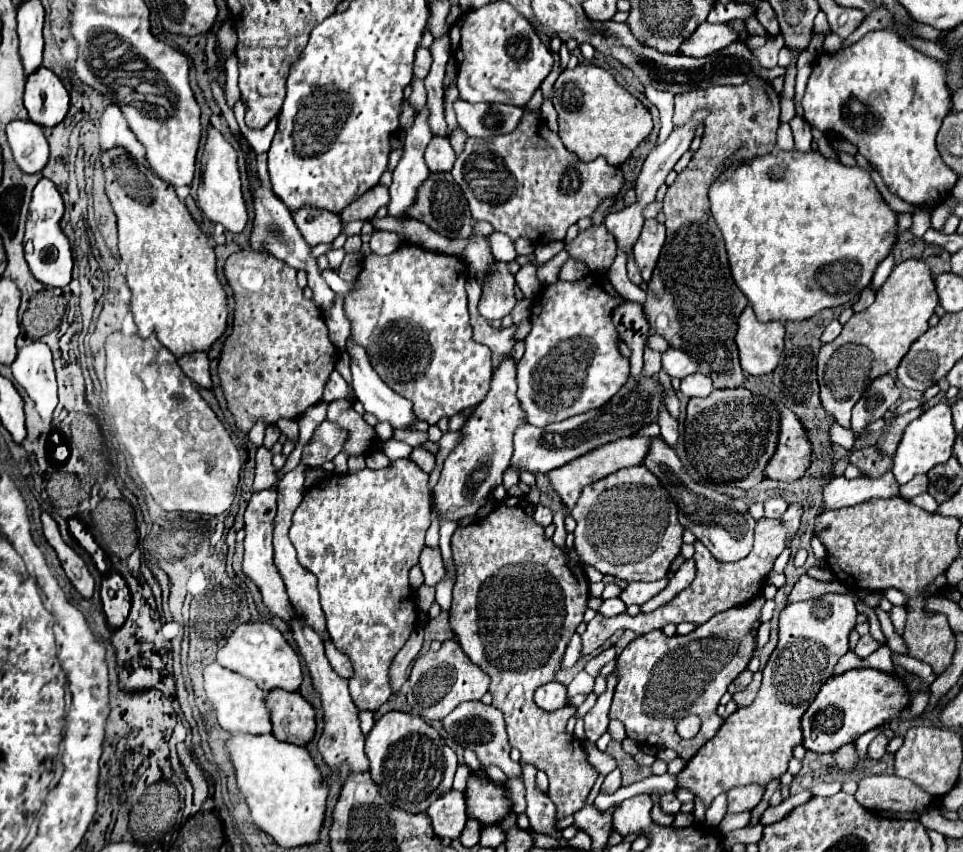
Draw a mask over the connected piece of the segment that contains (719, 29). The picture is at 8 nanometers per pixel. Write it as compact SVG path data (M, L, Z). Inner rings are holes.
M704 22L702 26L698 26L698 30L680 46L680 52L684 56L694 56L694 58L702 58L702 56L710 56L722 48L726 48L728 44L732 44L734 40L738 40L738 34L728 26L728 24L708 24Z

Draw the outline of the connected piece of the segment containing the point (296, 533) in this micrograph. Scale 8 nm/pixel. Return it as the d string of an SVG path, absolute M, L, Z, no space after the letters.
M410 458L394 460L382 470L364 468L356 474L332 474L324 482L306 490L304 500L292 516L290 540L298 552L298 562L318 578L320 604L326 614L328 634L334 646L344 652L354 666L350 694L360 710L378 710L390 698L388 666L418 626L416 604L414 600L410 602L408 570L418 564L428 526L428 474Z

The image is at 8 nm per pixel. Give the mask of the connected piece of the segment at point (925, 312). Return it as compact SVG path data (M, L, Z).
M904 260L894 266L888 280L876 292L876 300L862 312L856 312L836 340L822 344L818 352L818 384L820 400L836 422L850 428L850 412L864 394L868 380L894 374L898 362L910 350L912 342L928 330L928 320L938 304L934 276L922 260Z

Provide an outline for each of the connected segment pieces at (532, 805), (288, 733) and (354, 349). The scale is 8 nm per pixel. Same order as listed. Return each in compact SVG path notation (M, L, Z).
M524 766L522 774L524 774L524 786L526 786L526 816L530 818L530 828L534 832L560 836L560 832L554 826L556 824L556 816L554 816L556 806L552 804L548 794L538 790L536 768Z
M270 690L266 706L270 706L272 734L276 740L304 746L314 736L314 708L300 692Z
M352 340L346 342L346 348L350 352L350 358L352 358L352 388L354 388L354 394L356 394L356 400L362 402L364 410L374 414L380 422L390 422L392 428L400 428L400 430L414 430L414 422L418 420L414 410L412 410L412 402L402 398L400 394L396 394L392 388L388 388L380 376L372 370L372 364L364 352L362 346L354 344Z

